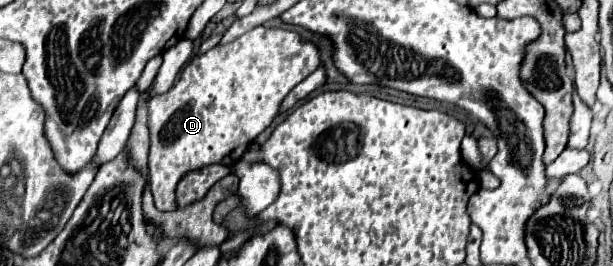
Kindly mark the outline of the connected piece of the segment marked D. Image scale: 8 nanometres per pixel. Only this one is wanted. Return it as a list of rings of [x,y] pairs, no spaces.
[[[254,27],[252,31],[240,35],[236,41],[214,47],[204,55],[194,57],[182,71],[180,79],[164,93],[148,101],[148,129],[150,129],[150,151],[148,151],[148,171],[150,187],[154,193],[154,205],[158,211],[174,211],[174,189],[180,177],[192,169],[200,169],[210,163],[234,165],[250,145],[250,141],[262,133],[276,113],[284,97],[306,79],[320,65],[320,47],[312,41],[304,41],[300,33],[288,29],[266,29]]]

